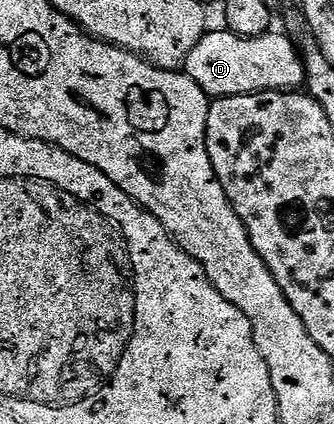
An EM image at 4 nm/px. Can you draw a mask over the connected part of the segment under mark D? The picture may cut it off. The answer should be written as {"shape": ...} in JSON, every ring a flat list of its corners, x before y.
{"shape":[[206,31,191,47,183,71,208,97,234,97,244,93,297,91,305,84,305,63,302,54,278,31,261,37,236,37,228,31]]}

